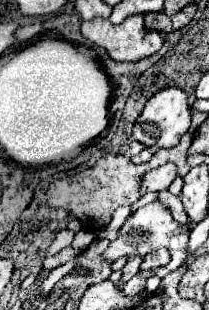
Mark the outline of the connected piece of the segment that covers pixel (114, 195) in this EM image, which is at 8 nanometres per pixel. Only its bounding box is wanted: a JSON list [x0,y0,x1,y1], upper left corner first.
[47,133,193,231]

